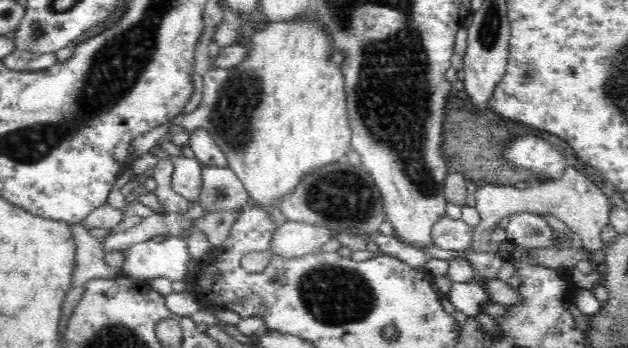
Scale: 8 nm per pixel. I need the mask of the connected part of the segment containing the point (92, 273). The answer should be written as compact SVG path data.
M81 223L70 225L72 238L77 246L75 253L75 269L71 277L73 287L83 286L91 279L111 279L117 276L123 276L119 269L114 269L111 265L105 263L103 252L103 235L106 232L96 232L83 227Z

